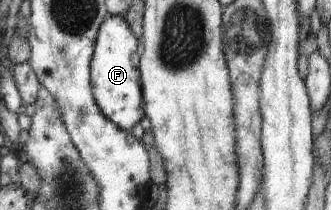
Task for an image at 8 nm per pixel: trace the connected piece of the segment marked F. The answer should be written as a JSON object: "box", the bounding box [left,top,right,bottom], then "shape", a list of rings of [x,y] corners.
{"box":[90,16,145,130],"shape":[[[112,16],[99,27],[90,64],[91,90],[103,114],[120,129],[132,130],[145,116],[143,88],[139,69],[140,45],[138,36],[128,25],[126,18]]]}

